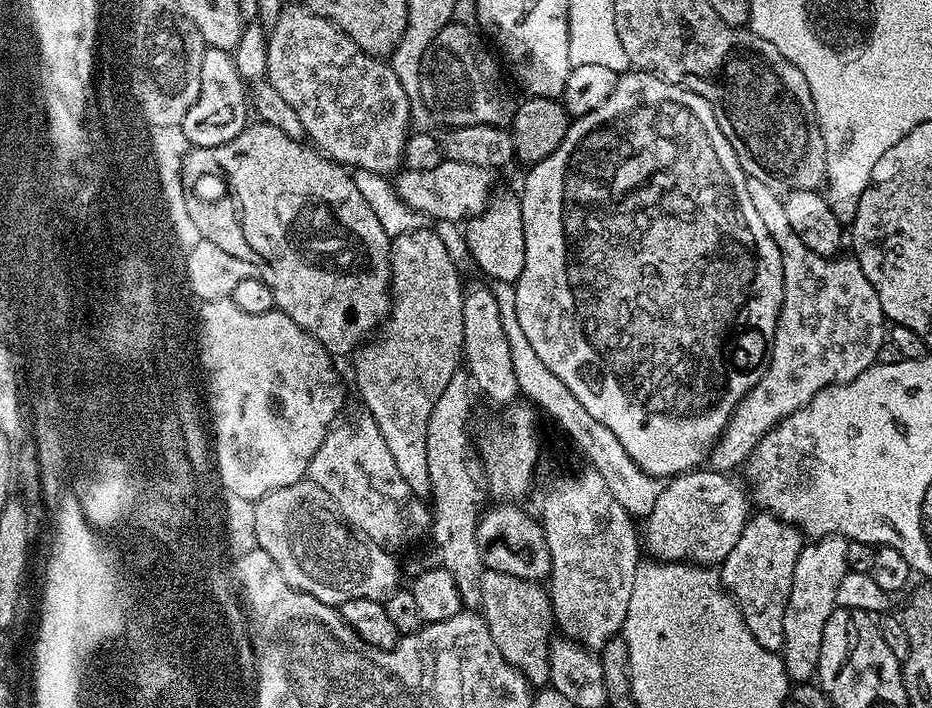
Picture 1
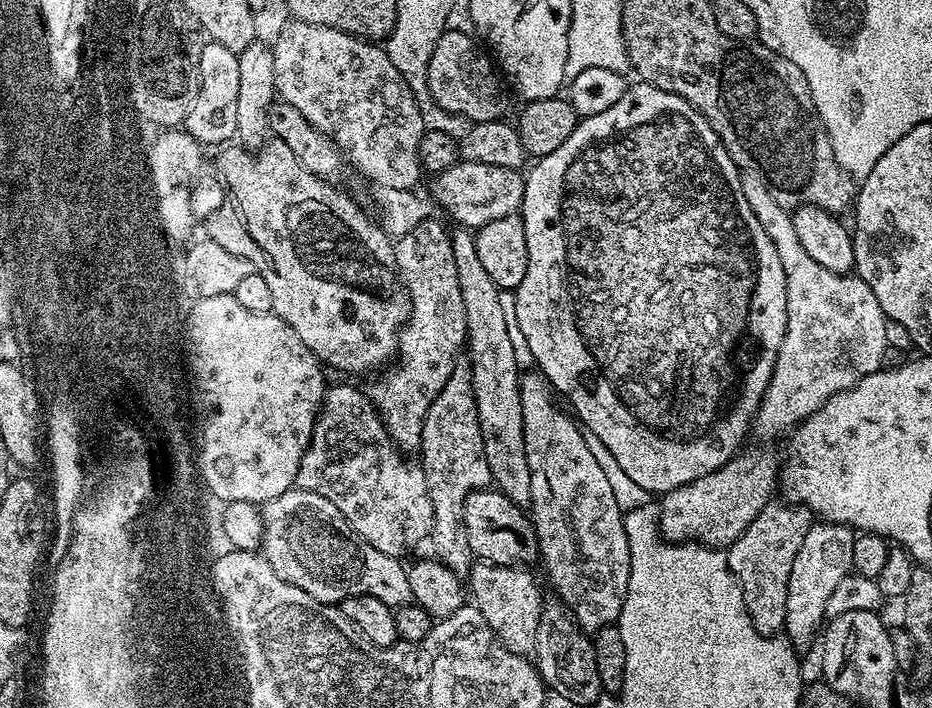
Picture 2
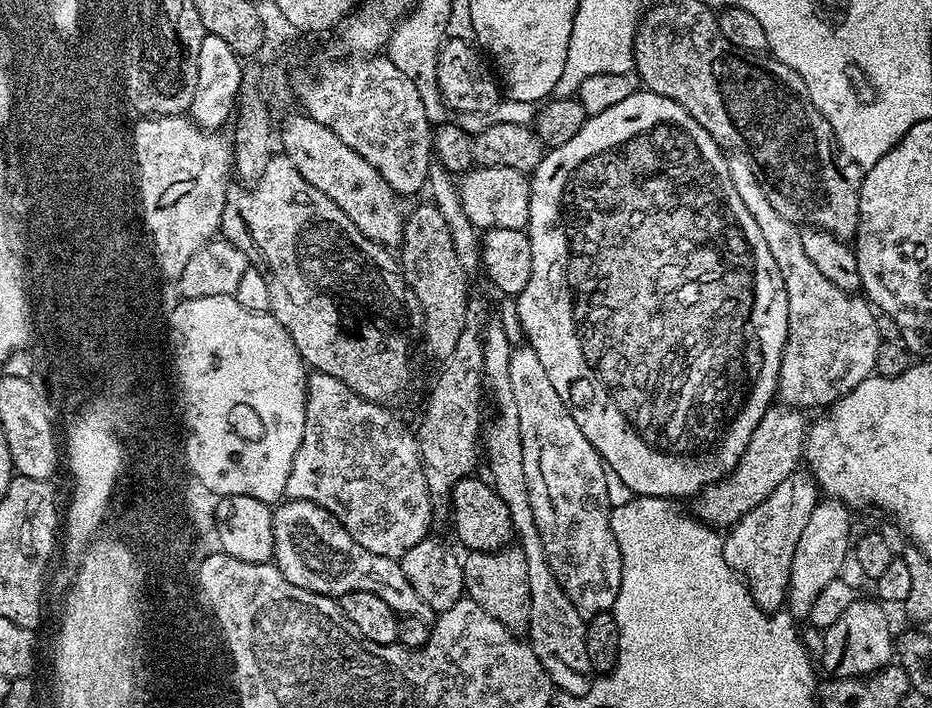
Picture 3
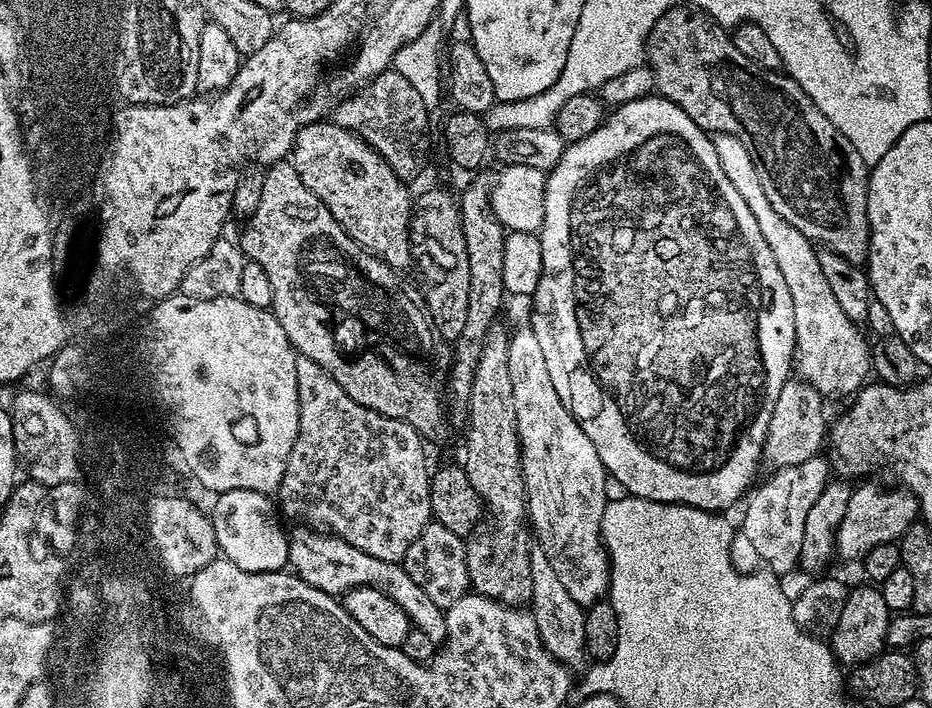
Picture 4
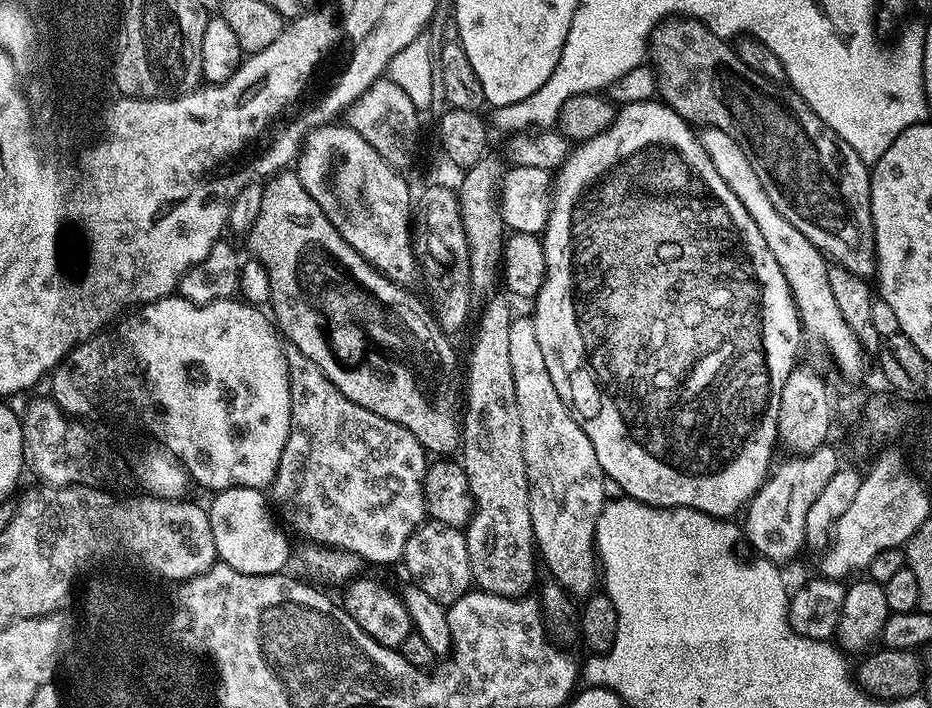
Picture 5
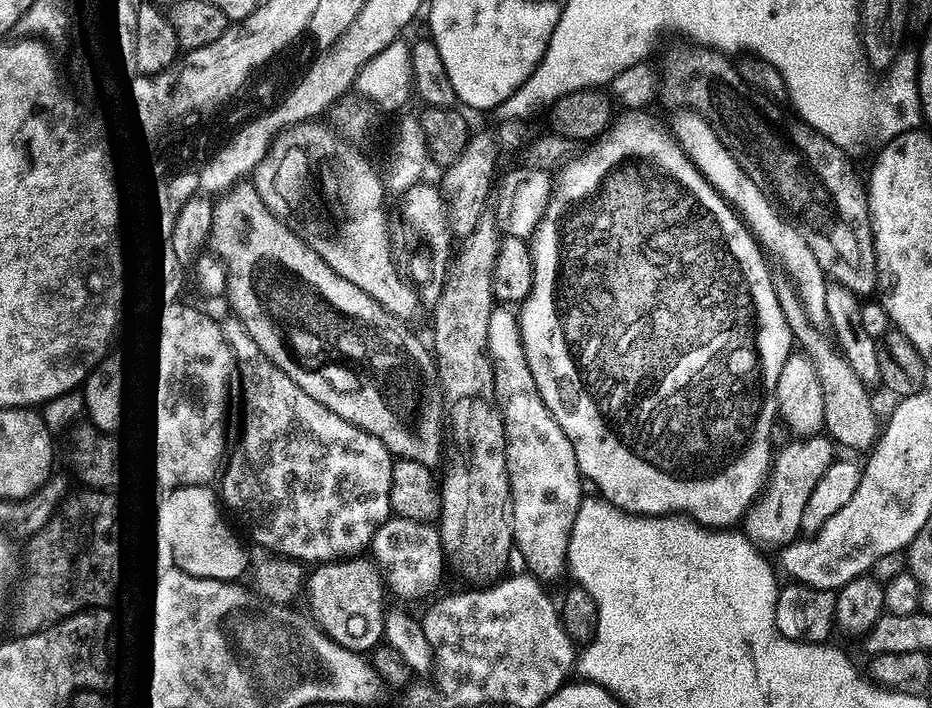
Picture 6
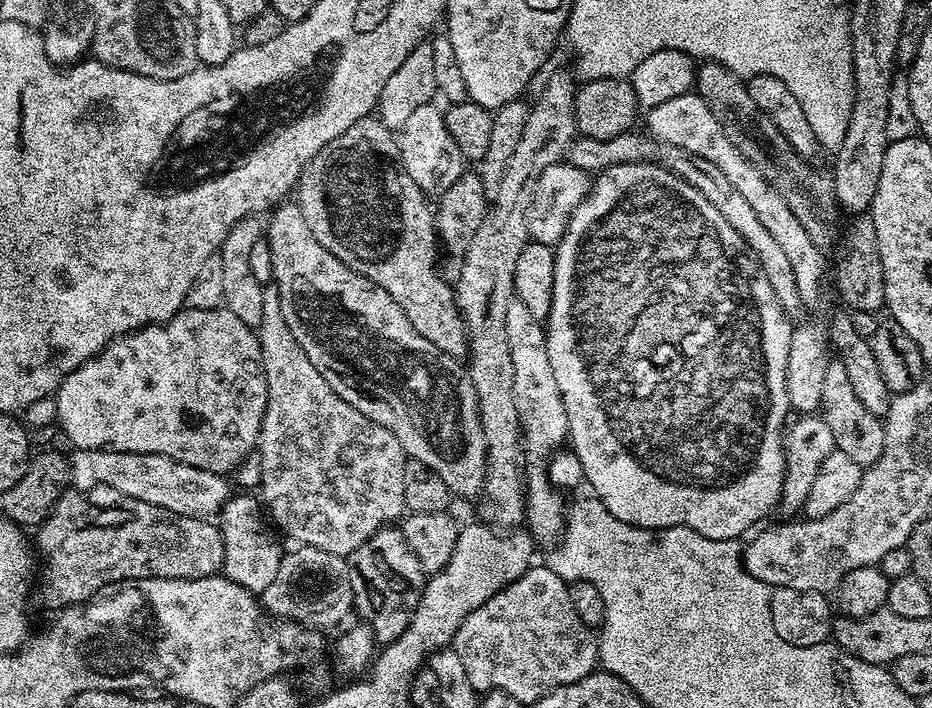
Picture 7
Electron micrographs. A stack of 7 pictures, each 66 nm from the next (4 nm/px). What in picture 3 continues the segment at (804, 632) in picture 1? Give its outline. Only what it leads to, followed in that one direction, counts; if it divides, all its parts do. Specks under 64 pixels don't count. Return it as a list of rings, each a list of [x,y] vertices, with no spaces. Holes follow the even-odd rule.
[[[821,499],[810,514],[810,522],[806,522],[802,530],[802,538],[798,538],[798,546],[794,550],[792,573],[788,583],[786,608],[793,617],[807,618],[810,606],[814,606],[814,598],[830,586],[830,582],[841,579],[844,563],[850,560],[850,536],[853,513],[840,500]]]

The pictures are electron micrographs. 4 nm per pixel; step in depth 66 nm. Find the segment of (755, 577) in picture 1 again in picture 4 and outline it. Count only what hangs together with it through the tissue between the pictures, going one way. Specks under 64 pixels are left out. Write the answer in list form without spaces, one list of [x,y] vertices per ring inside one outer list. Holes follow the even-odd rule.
[[[823,455],[811,456],[806,462],[781,468],[747,497],[748,509],[744,512],[744,521],[738,524],[739,531],[740,528],[744,531],[744,540],[758,559],[772,560],[771,571],[781,578],[799,565],[806,514],[810,514],[810,506],[818,502],[825,484],[829,483],[828,464],[824,459]]]

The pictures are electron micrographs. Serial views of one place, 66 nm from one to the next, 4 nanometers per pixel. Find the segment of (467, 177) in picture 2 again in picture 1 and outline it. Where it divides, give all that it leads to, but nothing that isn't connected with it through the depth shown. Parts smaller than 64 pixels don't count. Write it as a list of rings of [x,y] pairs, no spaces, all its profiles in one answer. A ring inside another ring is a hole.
[[[443,159],[431,170],[414,171],[403,169],[394,178],[397,195],[406,205],[433,221],[448,220],[459,223],[481,214],[488,207],[491,199],[491,171],[463,162]]]

